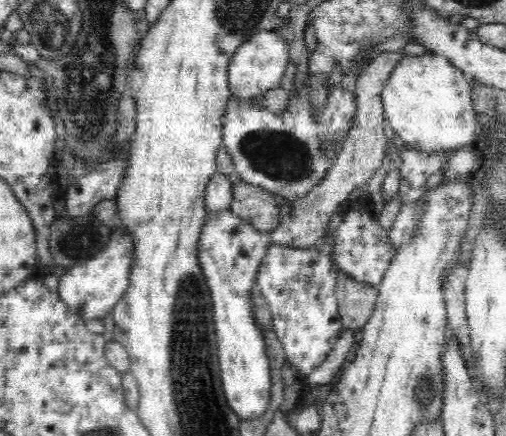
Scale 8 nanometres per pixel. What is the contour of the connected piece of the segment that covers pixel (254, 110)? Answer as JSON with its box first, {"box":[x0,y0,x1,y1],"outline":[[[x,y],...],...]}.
{"box":[222,89,357,201],"outline":[[[330,89],[330,97],[328,97],[328,109],[322,113],[322,123],[316,123],[316,119],[314,119],[314,115],[312,115],[312,104],[314,101],[308,101],[308,93],[306,91],[302,91],[302,95],[298,95],[298,97],[294,97],[292,95],[292,101],[288,104],[288,109],[284,111],[284,113],[272,113],[271,110],[268,110],[264,106],[258,105],[258,103],[254,103],[254,101],[245,101],[245,99],[234,98],[234,96],[228,99],[226,113],[223,114],[223,125],[222,125],[222,136],[224,147],[226,147],[226,151],[230,154],[232,161],[234,163],[234,171],[238,173],[238,177],[241,177],[241,181],[248,181],[250,185],[258,185],[263,187],[270,194],[278,194],[286,199],[286,201],[294,201],[297,199],[301,199],[302,197],[309,196],[309,194],[313,191],[314,187],[320,183],[326,175],[329,173],[329,169],[332,167],[336,150],[332,148],[332,145],[340,145],[340,141],[344,141],[344,139],[348,138],[353,131],[353,128],[357,127],[357,95],[355,91],[344,91],[343,89]]]}

